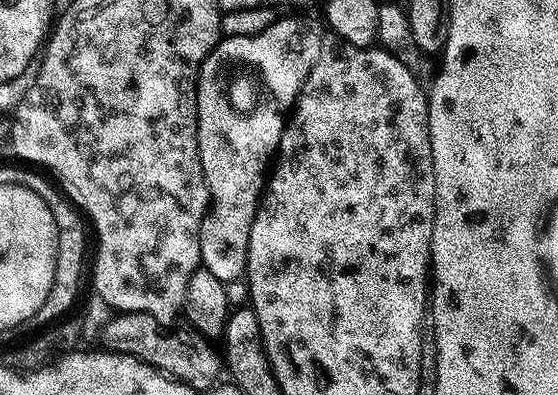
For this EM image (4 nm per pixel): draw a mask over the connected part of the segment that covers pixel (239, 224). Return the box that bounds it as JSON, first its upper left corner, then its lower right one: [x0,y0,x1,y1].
[195,16,315,267]

